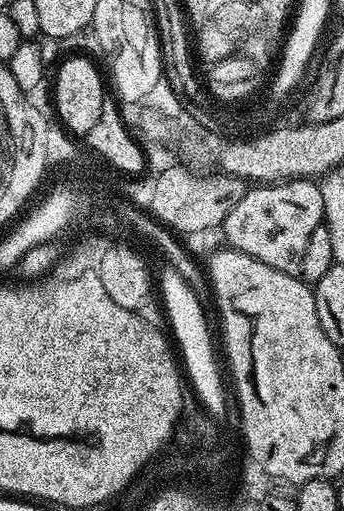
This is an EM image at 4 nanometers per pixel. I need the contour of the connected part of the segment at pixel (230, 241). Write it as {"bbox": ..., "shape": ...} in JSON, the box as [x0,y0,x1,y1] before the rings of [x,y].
{"bbox":[223,180,324,275],"shape":[[[316,180],[261,183],[256,187],[246,188],[243,199],[239,199],[235,207],[231,207],[223,226],[224,244],[235,251],[243,251],[243,255],[251,255],[251,259],[259,259],[259,263],[267,263],[267,267],[275,267],[275,271],[297,275],[301,271],[301,260],[303,251],[307,251],[307,242],[315,232],[315,227],[323,223],[324,216],[323,195]]]}

